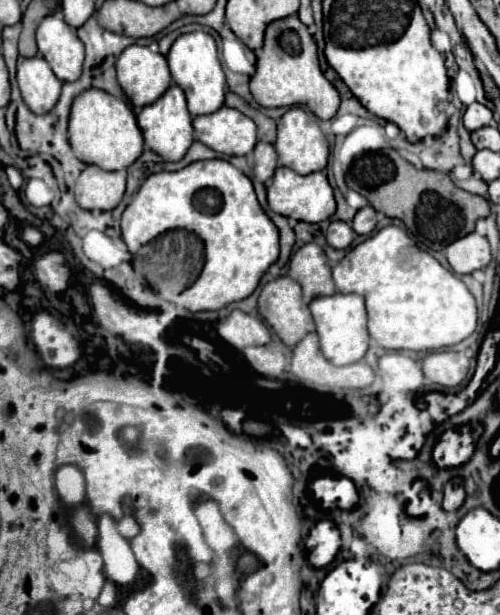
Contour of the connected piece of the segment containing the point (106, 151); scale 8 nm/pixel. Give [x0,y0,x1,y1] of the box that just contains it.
[69,88,143,170]

